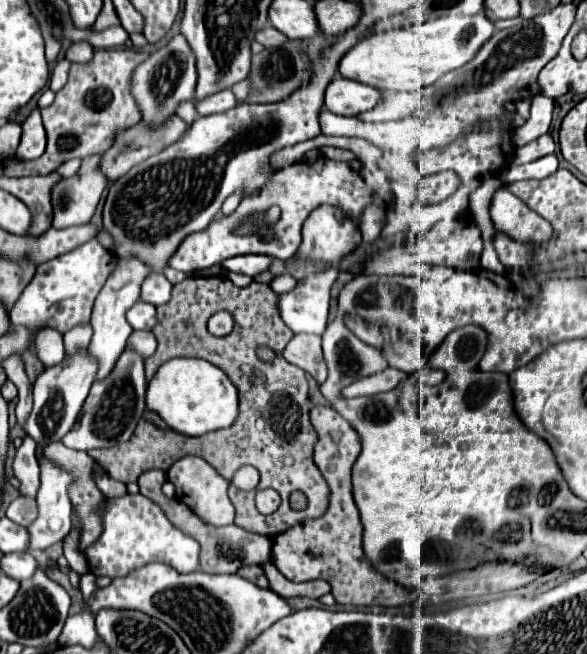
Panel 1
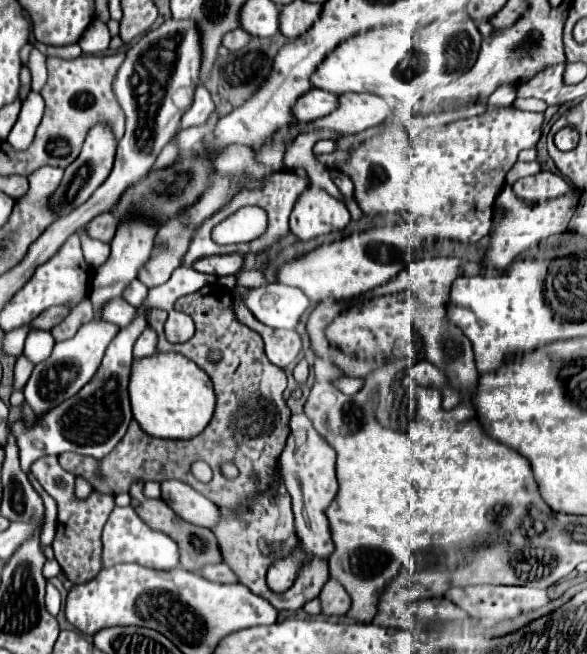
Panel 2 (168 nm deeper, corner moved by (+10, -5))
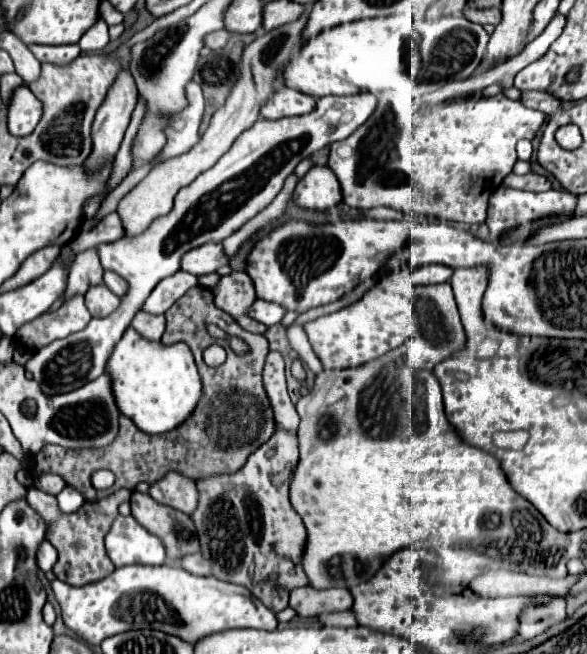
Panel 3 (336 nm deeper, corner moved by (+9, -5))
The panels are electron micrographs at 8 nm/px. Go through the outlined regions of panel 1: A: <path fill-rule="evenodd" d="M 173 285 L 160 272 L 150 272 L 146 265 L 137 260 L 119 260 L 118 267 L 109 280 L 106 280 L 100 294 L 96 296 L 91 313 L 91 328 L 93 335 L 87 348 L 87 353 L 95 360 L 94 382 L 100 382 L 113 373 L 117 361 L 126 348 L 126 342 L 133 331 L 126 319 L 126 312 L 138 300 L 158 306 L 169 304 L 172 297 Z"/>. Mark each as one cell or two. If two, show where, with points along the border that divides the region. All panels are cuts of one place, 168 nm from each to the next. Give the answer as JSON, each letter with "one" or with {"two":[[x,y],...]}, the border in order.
{"A":{"two":[[151,272],[141,282],[139,294],[141,299]]}}

